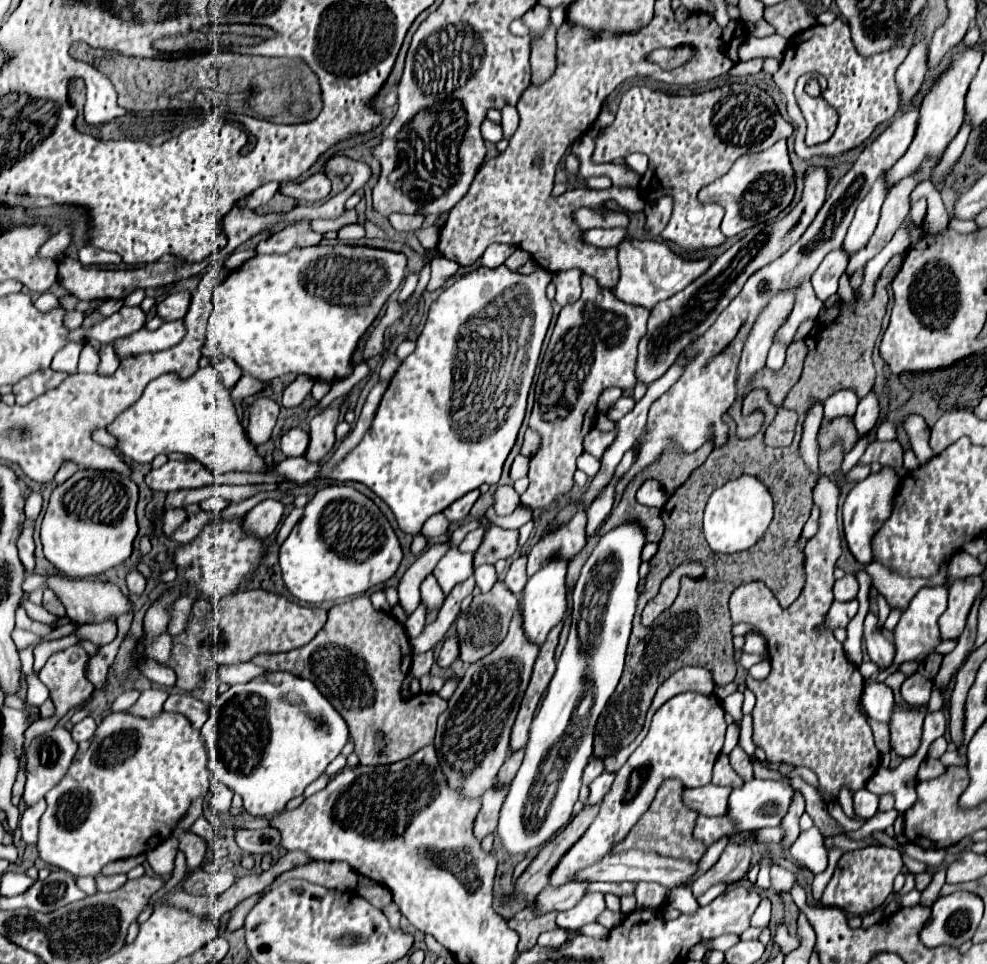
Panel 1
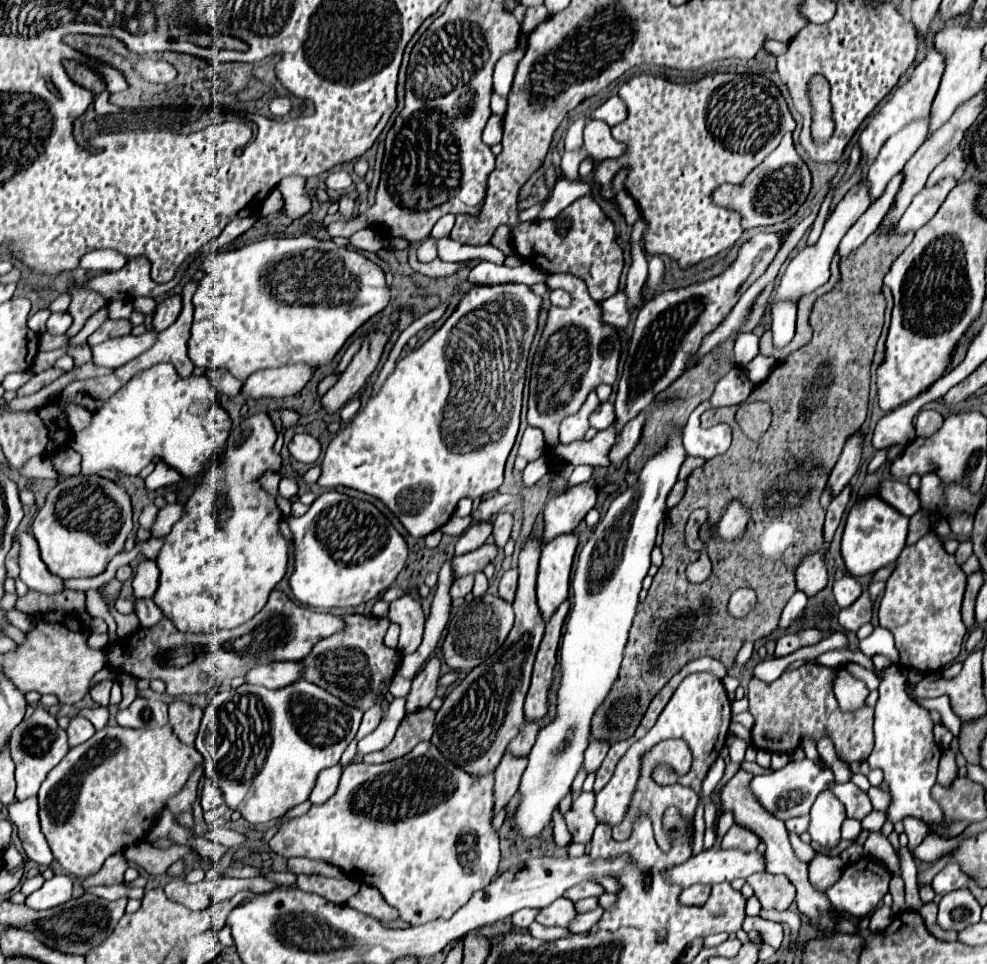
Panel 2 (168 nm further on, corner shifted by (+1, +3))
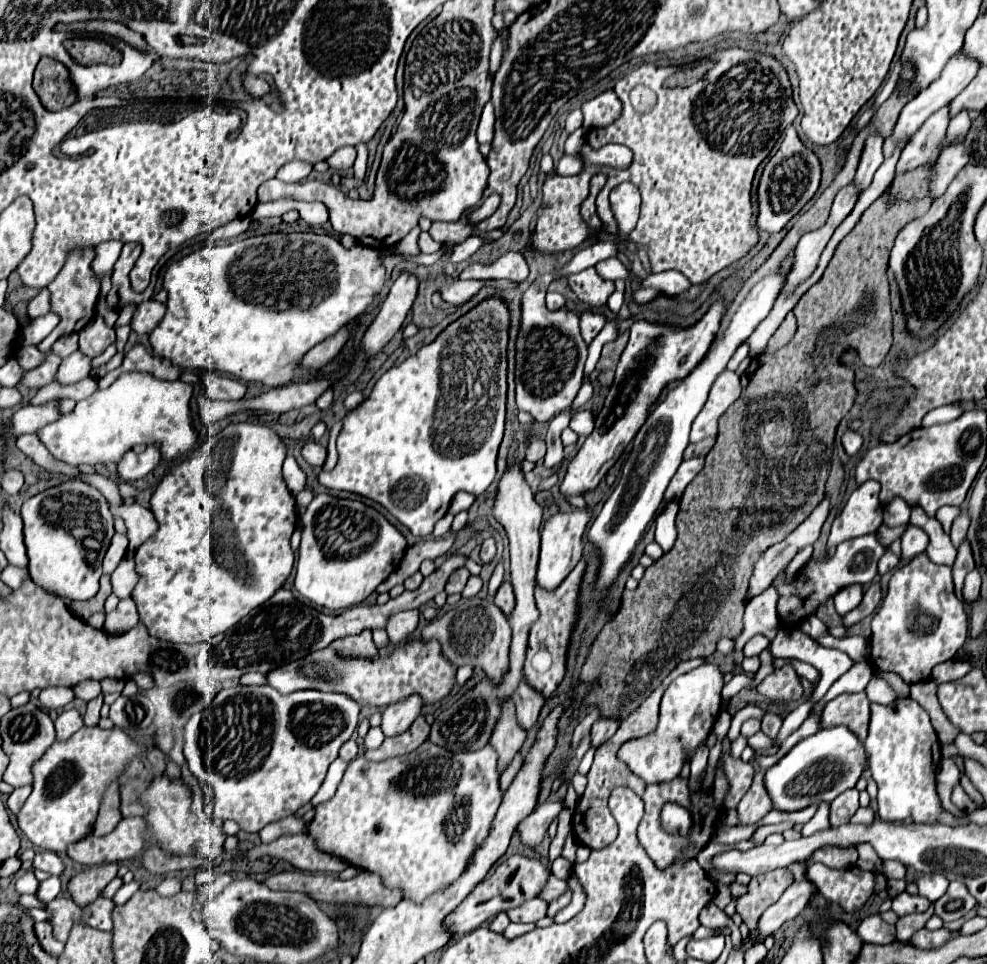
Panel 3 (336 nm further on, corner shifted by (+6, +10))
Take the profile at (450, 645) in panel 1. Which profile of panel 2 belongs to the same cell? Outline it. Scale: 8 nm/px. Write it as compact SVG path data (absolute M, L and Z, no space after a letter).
M430 659L426 667L420 671L418 677L414 677L410 693L406 695L406 715L418 713L430 705L430 701L436 697L436 685L440 677L440 659Z

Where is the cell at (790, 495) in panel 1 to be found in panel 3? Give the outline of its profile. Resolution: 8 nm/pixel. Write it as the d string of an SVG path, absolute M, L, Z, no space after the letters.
M931 166L897 176L891 182L891 190L901 196L895 198L895 204L883 202L883 196L879 196L863 212L863 218L837 246L821 280L793 308L797 316L795 338L775 354L755 358L755 370L751 370L749 384L741 394L741 398L749 400L737 400L729 408L729 416L719 418L717 442L705 456L703 470L689 482L679 500L677 540L673 548L645 570L637 590L623 590L617 614L591 644L581 668L581 682L591 688L585 702L595 702L601 718L625 720L679 664L679 658L707 658L717 650L719 638L739 638L747 606L747 584L755 562L769 546L789 536L823 500L835 432L857 398L855 372L849 366L841 366L841 354L855 350L861 362L881 362L891 348L887 258L895 234L931 206L931 198L927 196L927 170Z

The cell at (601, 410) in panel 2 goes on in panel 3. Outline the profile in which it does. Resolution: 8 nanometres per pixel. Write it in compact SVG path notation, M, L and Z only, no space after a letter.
M579 410L573 418L571 418L571 424L569 424L577 434L581 436L587 436L591 434L591 430L595 428L595 414L591 410Z

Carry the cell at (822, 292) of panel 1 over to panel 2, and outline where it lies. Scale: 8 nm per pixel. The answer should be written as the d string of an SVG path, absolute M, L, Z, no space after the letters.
M900 171L898 175L894 175L892 181L888 181L884 193L882 193L882 195L868 207L868 211L848 229L848 233L844 235L844 239L842 239L840 245L838 245L840 257L846 257L852 249L860 247L860 245L878 229L878 225L882 223L884 215L888 213L888 209L890 209L894 197L896 197L896 193L898 193L898 189L900 189L900 185L902 185L902 179L904 179L904 173L902 173L902 171Z

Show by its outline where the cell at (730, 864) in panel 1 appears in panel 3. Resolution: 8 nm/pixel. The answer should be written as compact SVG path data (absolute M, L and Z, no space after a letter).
M757 770L749 792L737 804L737 818L739 818L741 826L757 824L773 808L771 798L763 786L763 774L765 774L765 770Z

